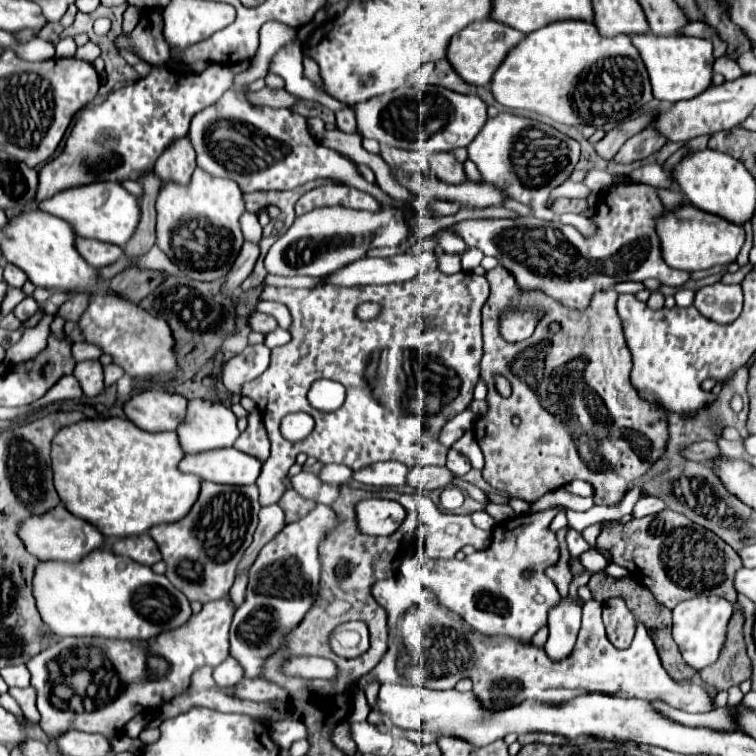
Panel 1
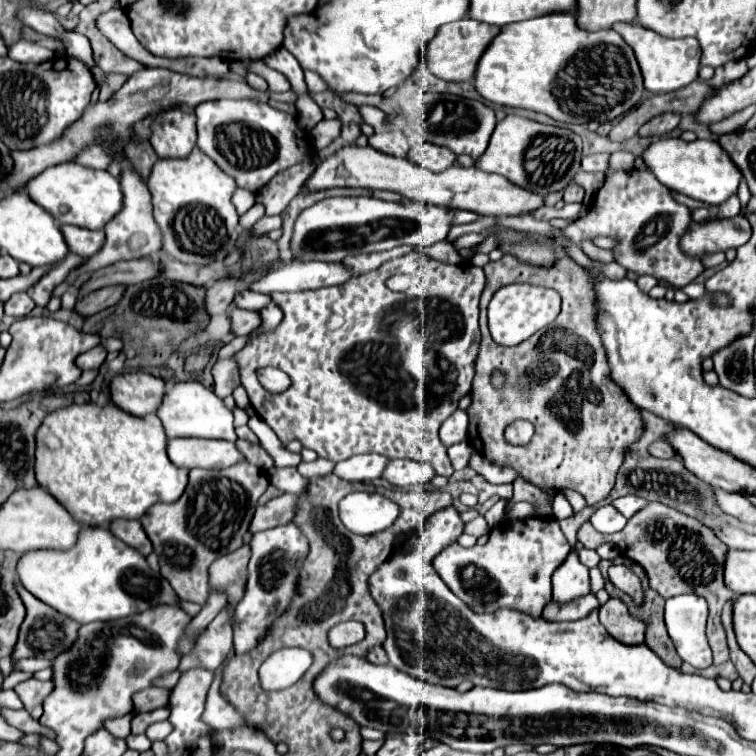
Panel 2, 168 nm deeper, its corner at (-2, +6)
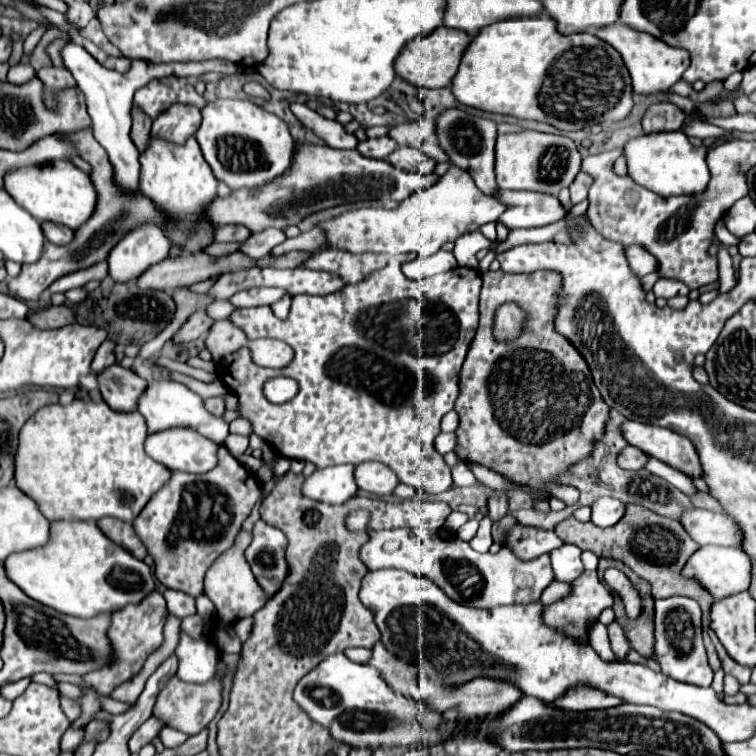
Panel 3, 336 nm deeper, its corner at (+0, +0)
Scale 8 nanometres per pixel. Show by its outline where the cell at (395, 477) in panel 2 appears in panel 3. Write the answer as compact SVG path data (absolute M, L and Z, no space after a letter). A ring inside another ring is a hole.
M360 462L354 468L354 478L360 490L370 494L390 494L400 482L394 478L394 472L388 466L378 462Z

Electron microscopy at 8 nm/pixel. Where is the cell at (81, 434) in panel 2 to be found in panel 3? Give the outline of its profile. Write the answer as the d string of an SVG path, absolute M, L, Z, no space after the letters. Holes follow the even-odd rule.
M72 400L70 404L46 404L26 420L18 436L18 450L14 454L14 480L16 486L38 504L38 510L48 520L98 520L104 516L132 522L150 496L166 484L170 470L152 460L144 452L146 422L142 414L114 412L106 402Z

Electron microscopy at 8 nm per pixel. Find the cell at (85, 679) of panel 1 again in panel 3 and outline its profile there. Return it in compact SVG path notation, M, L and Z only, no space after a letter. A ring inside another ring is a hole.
M156 590L150 592L142 602L134 604L134 606L124 606L122 610L116 610L112 614L112 626L108 630L108 636L112 640L112 646L114 646L114 664L108 666L108 668L102 668L102 670L96 670L96 672L90 672L84 676L84 680L96 688L94 690L86 690L86 696L78 700L80 708L82 708L82 714L78 720L72 722L72 726L86 726L90 716L96 714L100 710L100 700L98 700L98 694L104 694L108 696L118 684L130 680L134 674L138 674L138 670L142 668L144 660L148 658L148 654L152 654L156 648L160 648L162 644L162 628L164 628L164 622L166 622L166 602L162 598L162 594L158 594Z

